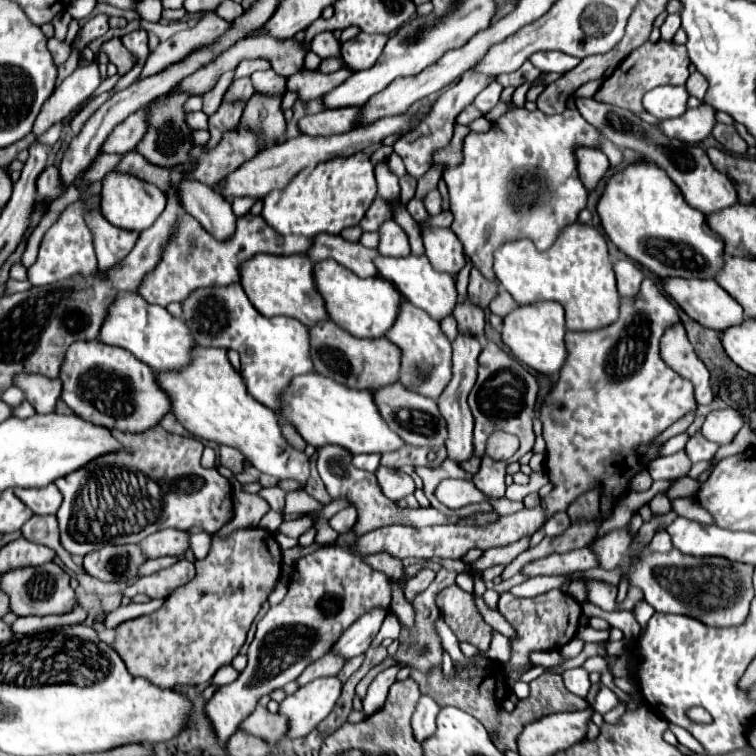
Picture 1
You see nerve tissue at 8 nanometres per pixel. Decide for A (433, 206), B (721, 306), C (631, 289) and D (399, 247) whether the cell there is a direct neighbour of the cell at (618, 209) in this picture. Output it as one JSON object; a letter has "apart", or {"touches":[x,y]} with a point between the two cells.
{"A":"apart","B":{"touches":[689,277]},"C":{"touches":[634,261]},"D":"apart"}

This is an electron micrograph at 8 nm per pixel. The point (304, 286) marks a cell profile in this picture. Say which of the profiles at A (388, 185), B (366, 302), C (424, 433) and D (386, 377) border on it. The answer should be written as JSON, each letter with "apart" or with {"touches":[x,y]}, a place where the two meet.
{"A":"apart","B":{"touches":[319,292]},"C":"apart","D":{"touches":[318,322]}}

